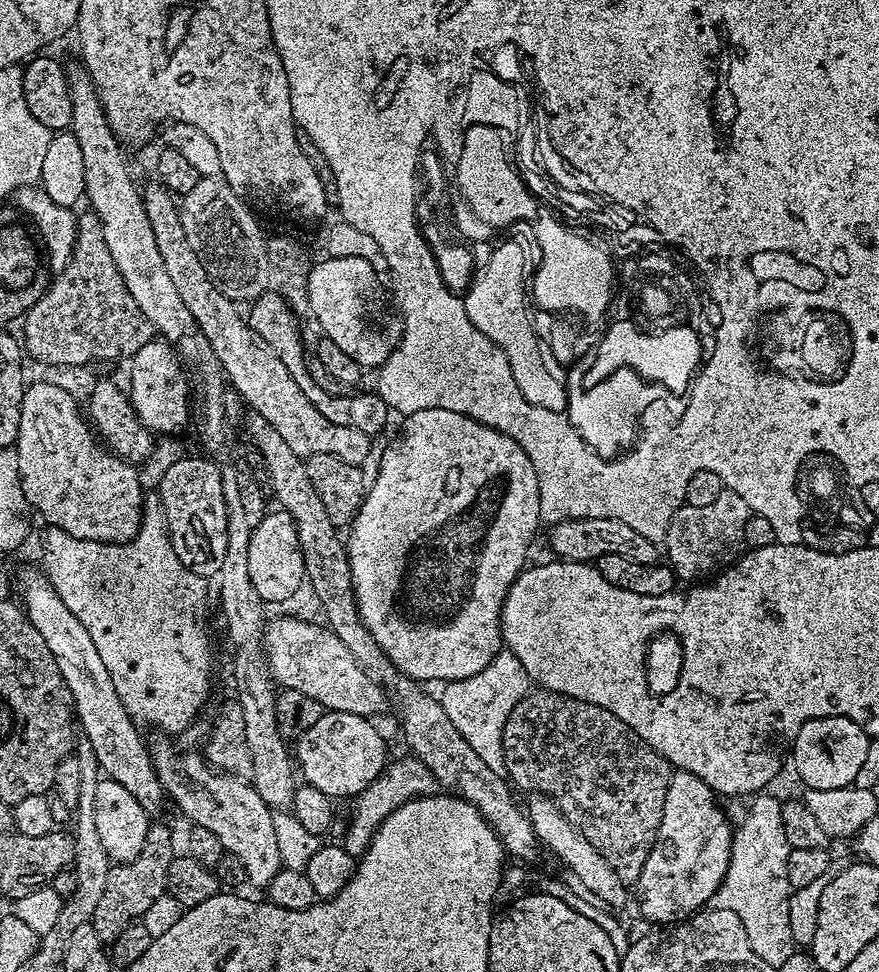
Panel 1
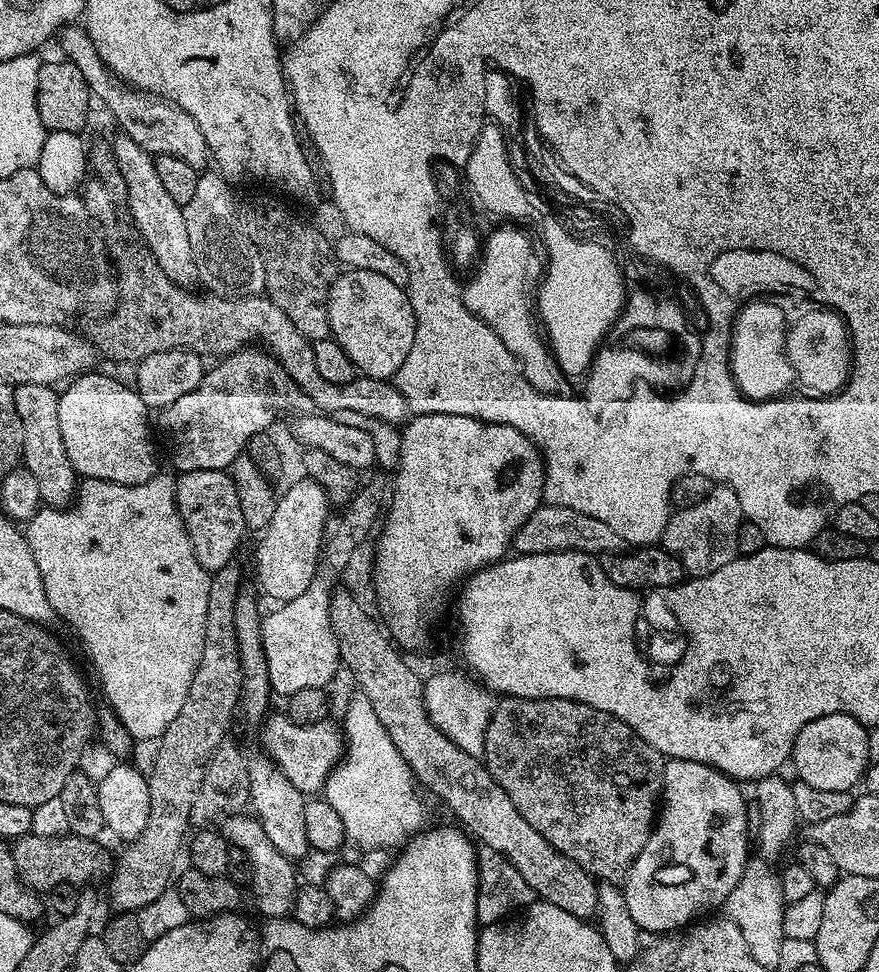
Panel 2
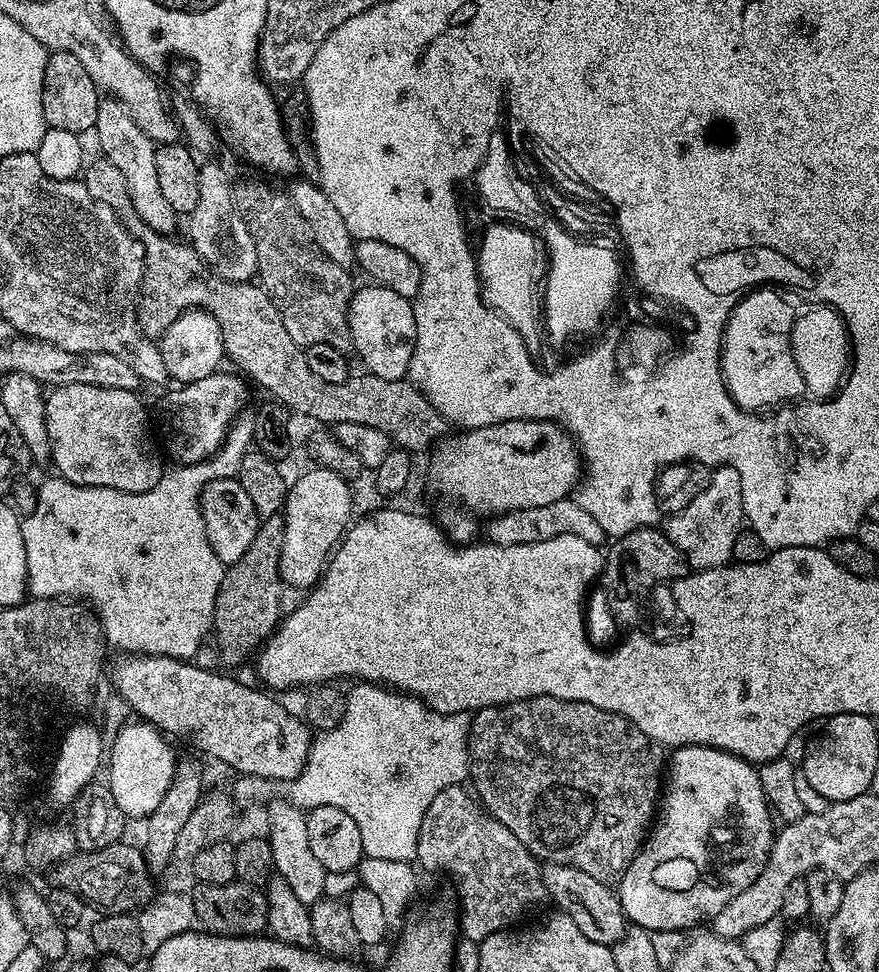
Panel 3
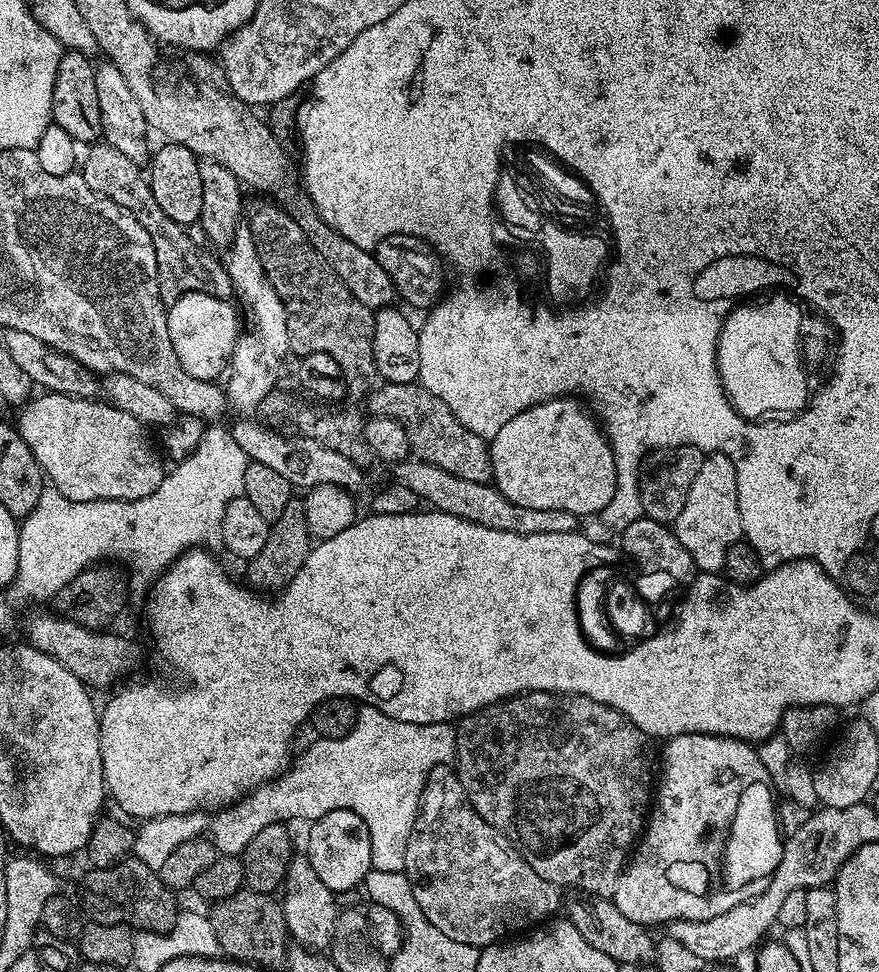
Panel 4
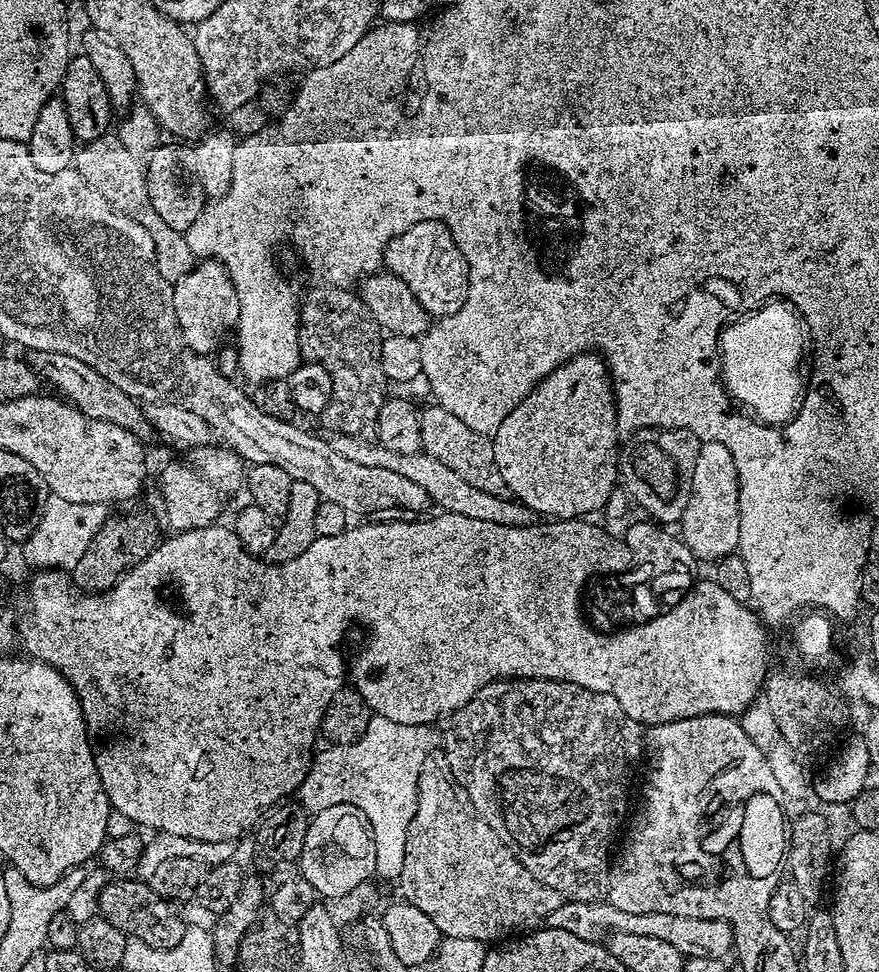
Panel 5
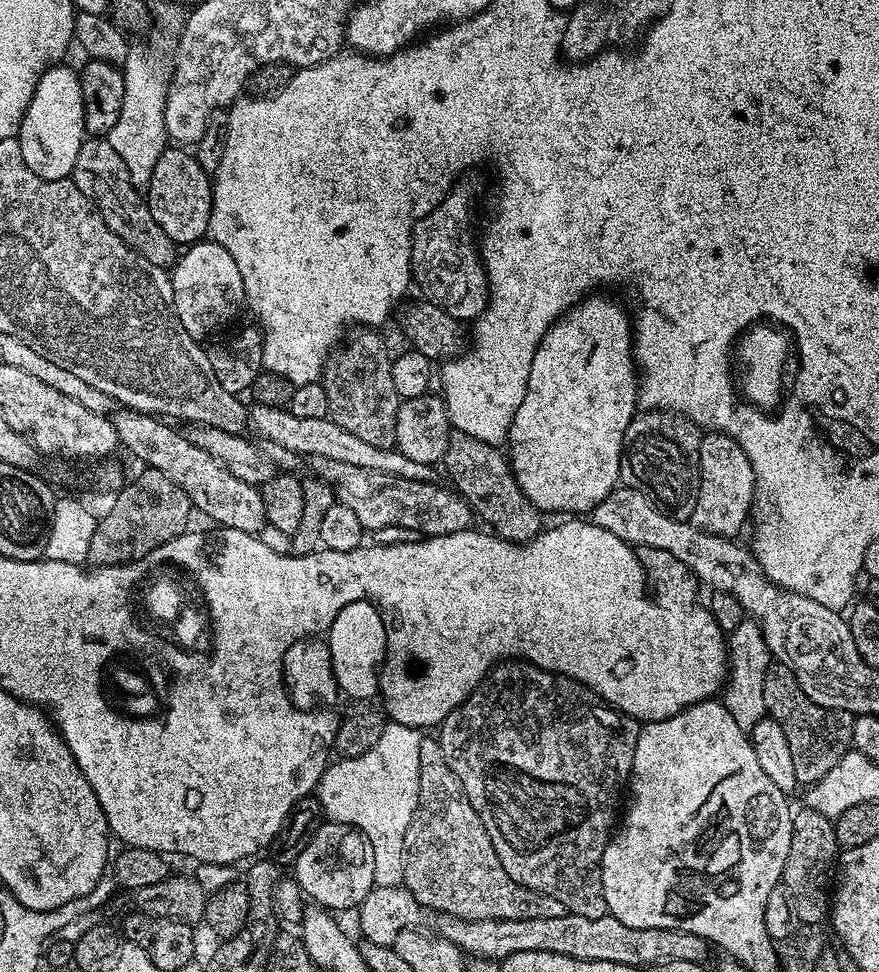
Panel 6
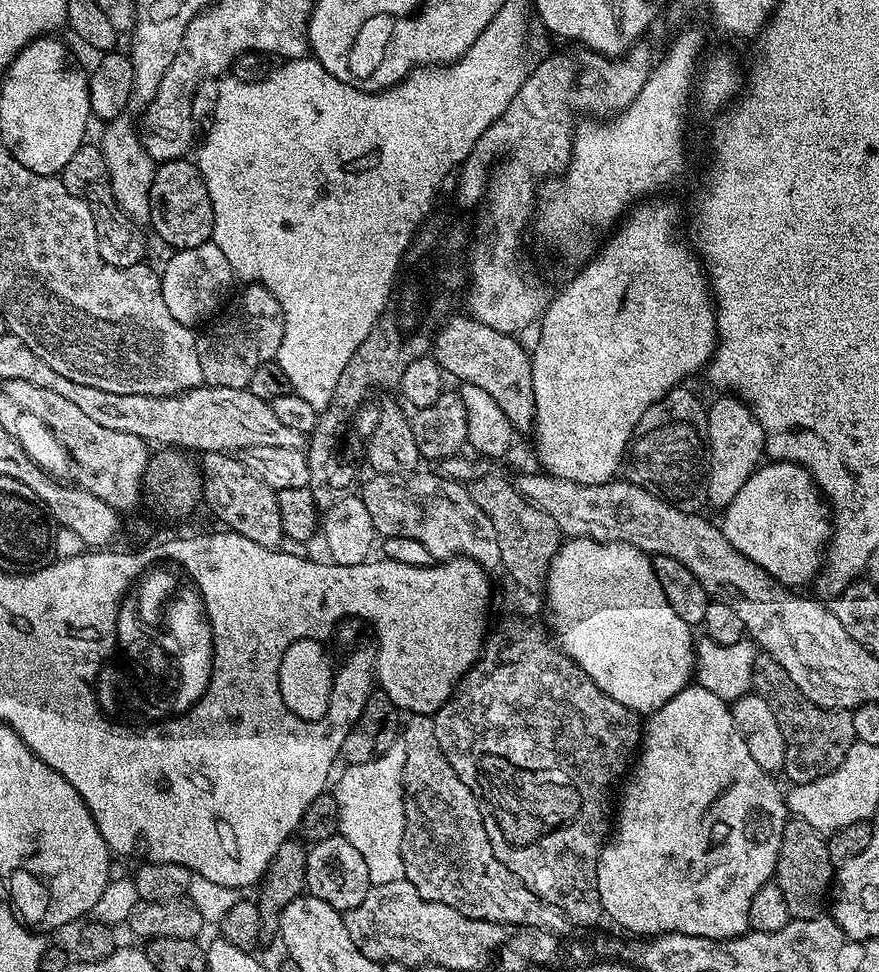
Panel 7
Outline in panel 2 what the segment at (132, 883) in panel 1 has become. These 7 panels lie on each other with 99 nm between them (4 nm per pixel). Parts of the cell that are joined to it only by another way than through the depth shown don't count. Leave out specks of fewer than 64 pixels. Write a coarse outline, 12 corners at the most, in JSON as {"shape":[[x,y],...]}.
{"shape":[[239,563],[211,573],[202,658],[147,773],[117,913],[169,891],[242,690]]}

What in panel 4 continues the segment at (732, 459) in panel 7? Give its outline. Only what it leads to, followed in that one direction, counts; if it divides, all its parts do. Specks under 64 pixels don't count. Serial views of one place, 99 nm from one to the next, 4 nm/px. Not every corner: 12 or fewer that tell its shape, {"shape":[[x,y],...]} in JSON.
{"shape":[[705,455],[674,525],[701,573],[741,539],[734,462]]}

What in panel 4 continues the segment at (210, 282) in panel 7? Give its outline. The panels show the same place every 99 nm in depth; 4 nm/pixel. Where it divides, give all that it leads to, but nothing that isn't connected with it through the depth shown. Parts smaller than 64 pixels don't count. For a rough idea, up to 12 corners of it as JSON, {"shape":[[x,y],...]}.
{"shape":[[227,299],[171,301],[168,333],[182,370],[215,381],[238,331]]}

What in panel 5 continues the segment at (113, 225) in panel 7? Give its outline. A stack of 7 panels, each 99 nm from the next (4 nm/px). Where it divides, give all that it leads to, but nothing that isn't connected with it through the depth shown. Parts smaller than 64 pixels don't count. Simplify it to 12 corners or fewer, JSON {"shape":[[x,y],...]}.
{"shape":[[109,134],[87,141],[74,167],[114,211],[150,234],[158,274],[196,267],[184,233],[150,206],[146,168]]}

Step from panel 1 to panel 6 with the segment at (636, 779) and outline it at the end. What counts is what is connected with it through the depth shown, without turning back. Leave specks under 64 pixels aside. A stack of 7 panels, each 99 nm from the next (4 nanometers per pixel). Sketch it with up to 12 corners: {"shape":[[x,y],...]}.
{"shape":[[505,660],[439,724],[514,882],[602,918],[641,725]]}

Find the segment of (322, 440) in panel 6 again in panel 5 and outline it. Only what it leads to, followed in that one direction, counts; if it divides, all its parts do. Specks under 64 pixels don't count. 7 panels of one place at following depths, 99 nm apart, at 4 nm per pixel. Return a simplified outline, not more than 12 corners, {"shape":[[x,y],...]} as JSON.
{"shape":[[336,434],[334,451],[358,466],[394,470],[437,509],[530,528],[538,514],[486,494],[423,450],[398,454],[359,435]]}

